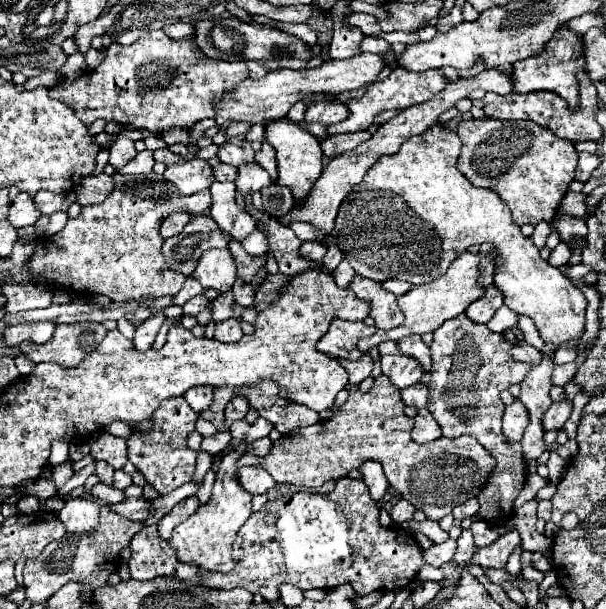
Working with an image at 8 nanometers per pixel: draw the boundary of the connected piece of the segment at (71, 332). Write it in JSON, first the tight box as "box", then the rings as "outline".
{"box":[19,323,107,367],"outline":[[[71,323],[57,325],[53,337],[43,343],[21,343],[19,349],[33,363],[57,363],[63,367],[75,367],[85,355],[95,351],[105,339],[107,329],[101,323]]]}

